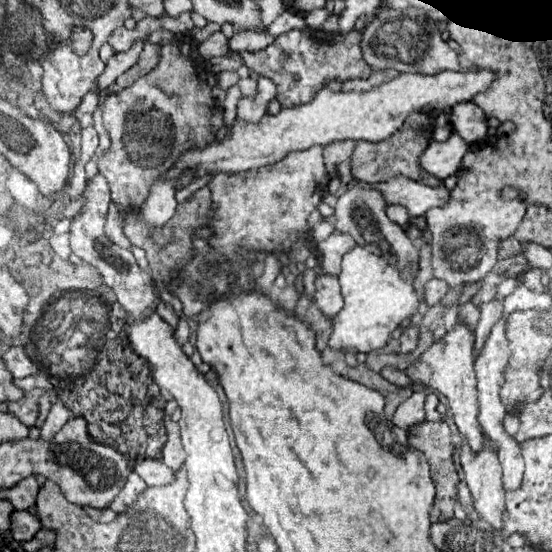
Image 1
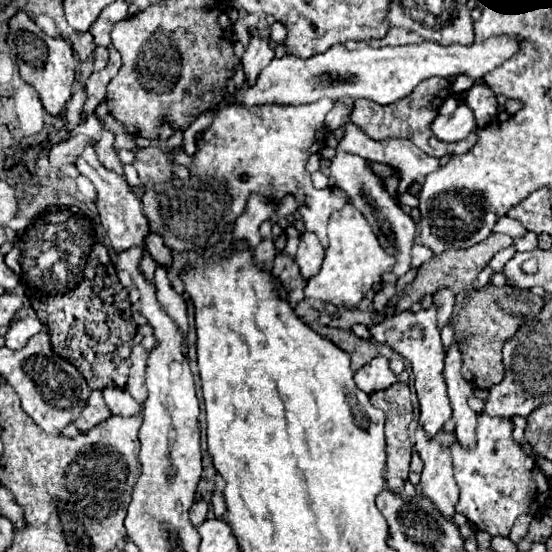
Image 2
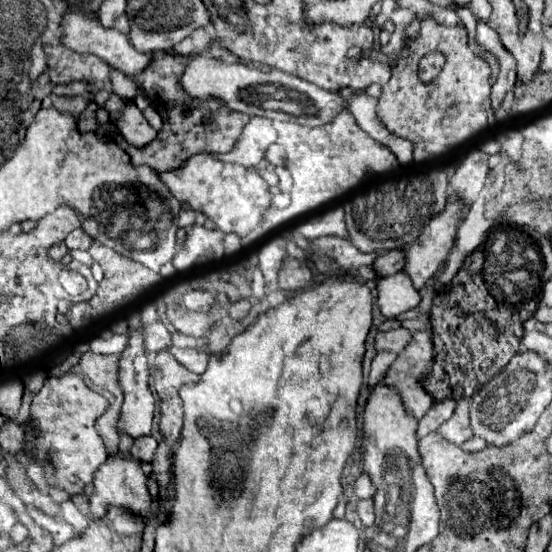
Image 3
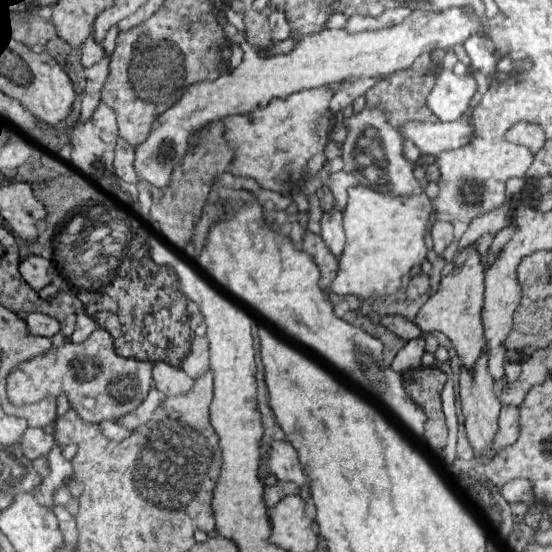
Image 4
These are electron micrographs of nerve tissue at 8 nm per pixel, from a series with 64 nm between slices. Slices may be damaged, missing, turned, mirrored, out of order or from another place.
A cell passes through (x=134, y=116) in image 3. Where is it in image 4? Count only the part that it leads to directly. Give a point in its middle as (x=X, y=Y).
(x=450, y=99)

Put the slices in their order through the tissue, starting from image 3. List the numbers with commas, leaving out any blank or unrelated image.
3, 2, 1, 4

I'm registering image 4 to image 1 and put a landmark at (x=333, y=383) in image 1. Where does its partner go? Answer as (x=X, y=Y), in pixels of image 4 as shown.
(x=331, y=330)

